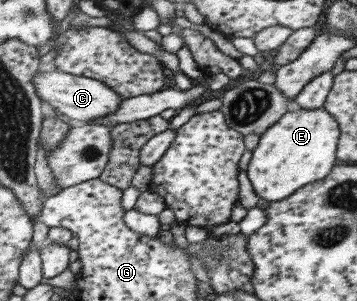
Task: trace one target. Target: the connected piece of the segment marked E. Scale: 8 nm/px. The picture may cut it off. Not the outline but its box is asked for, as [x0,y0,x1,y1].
[247,108,339,204]

